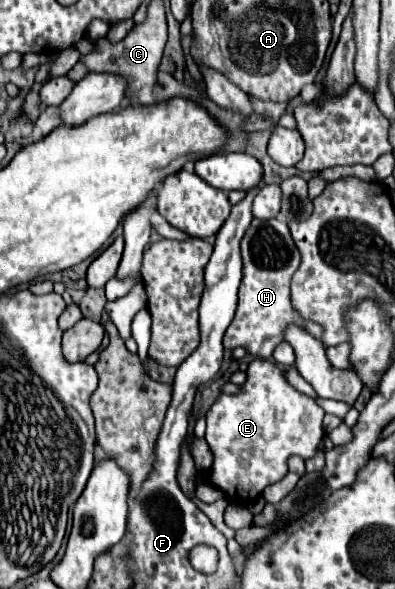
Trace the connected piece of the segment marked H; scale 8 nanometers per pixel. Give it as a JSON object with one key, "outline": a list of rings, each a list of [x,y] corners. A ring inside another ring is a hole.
{"outline":[[[254,219],[242,239],[242,261],[244,269],[238,291],[238,309],[236,317],[226,329],[224,349],[230,351],[234,347],[244,347],[254,357],[270,359],[274,347],[284,341],[286,327],[294,323],[302,325],[304,331],[312,333],[312,337],[320,341],[324,327],[312,321],[304,321],[304,317],[296,313],[290,301],[290,281],[296,269],[300,267],[300,251],[292,241],[288,225],[278,219]]]}

